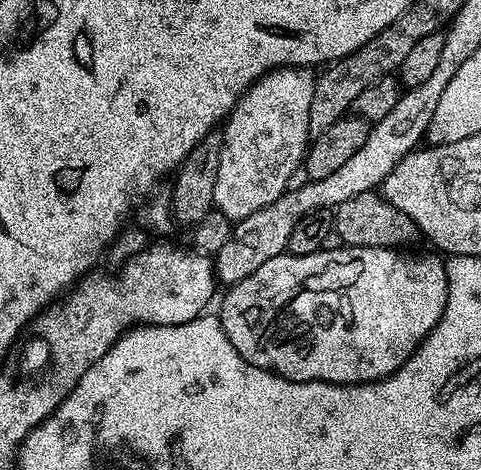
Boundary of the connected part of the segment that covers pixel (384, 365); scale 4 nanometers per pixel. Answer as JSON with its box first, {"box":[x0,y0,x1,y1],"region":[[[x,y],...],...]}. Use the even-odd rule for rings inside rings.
{"box":[219,245,449,383],"region":[[[336,245],[337,247],[330,246],[328,249],[322,249],[315,253],[307,253],[306,255],[290,255],[288,253],[283,255],[276,255],[271,257],[271,261],[263,261],[263,265],[259,265],[259,269],[255,269],[255,273],[251,273],[251,277],[243,277],[243,281],[232,284],[228,288],[229,291],[225,295],[225,300],[221,303],[221,311],[219,310],[219,318],[223,329],[227,333],[227,337],[231,341],[231,345],[235,345],[237,352],[243,356],[251,365],[256,367],[262,367],[268,371],[274,371],[277,375],[283,376],[285,379],[290,379],[296,383],[372,383],[378,379],[386,379],[388,375],[394,375],[405,362],[415,353],[415,349],[420,345],[427,336],[431,333],[431,329],[440,321],[445,312],[445,306],[447,305],[447,289],[449,288],[449,282],[447,281],[447,273],[445,272],[445,264],[436,254],[433,255],[404,255],[406,252],[401,249],[394,249],[391,247],[350,247],[348,245]]]}

